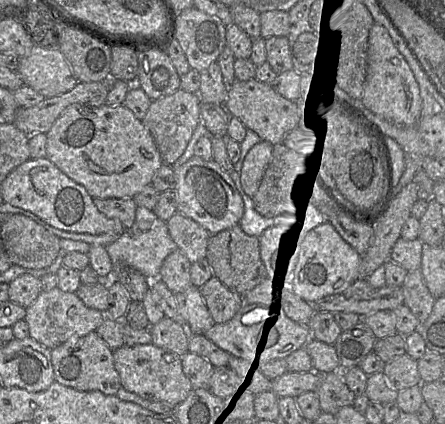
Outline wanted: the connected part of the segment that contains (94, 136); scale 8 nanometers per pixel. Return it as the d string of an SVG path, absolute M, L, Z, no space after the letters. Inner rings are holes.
M72 104L64 109L46 136L46 157L69 178L84 186L93 198L134 198L147 185L152 185L154 175L163 165L160 152L149 130L142 120L136 118L123 104L104 104L100 107Z

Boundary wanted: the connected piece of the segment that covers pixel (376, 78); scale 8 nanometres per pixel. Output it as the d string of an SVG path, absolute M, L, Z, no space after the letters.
M374 24L368 38L368 67L362 96L366 109L397 125L417 122L422 110L418 84L407 62L393 44L387 30Z

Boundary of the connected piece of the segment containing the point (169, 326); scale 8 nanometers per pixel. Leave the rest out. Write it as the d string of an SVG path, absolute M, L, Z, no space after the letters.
M165 316L157 324L151 325L152 343L164 350L183 356L189 351L189 331L182 322Z

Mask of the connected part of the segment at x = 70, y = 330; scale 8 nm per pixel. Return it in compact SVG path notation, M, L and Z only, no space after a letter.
M55 287L43 290L37 299L26 308L24 320L29 326L29 336L48 349L54 349L72 338L96 332L105 319L105 312L90 308L75 293Z

